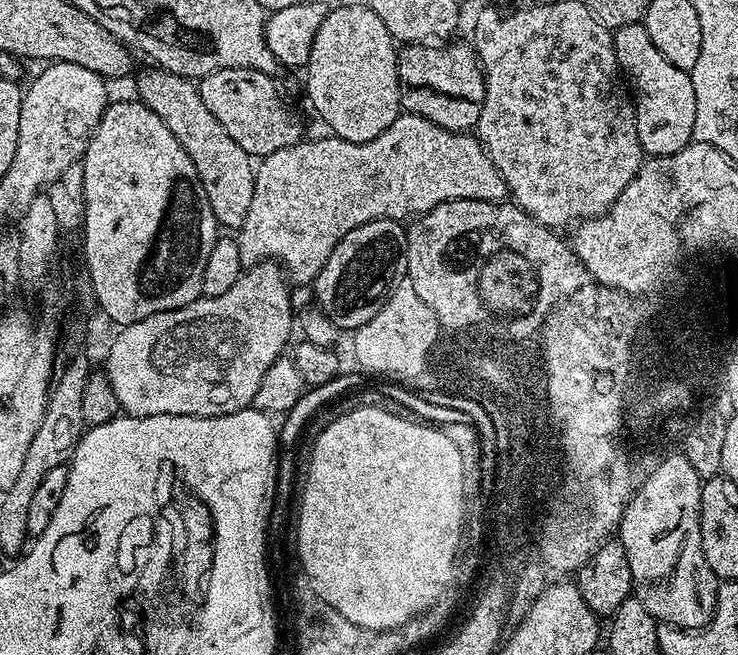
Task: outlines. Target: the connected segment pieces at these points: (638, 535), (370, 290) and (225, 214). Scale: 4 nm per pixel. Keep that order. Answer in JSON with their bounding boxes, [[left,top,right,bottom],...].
[[618,454,718,630],[312,220,408,330],[136,66,255,230]]

